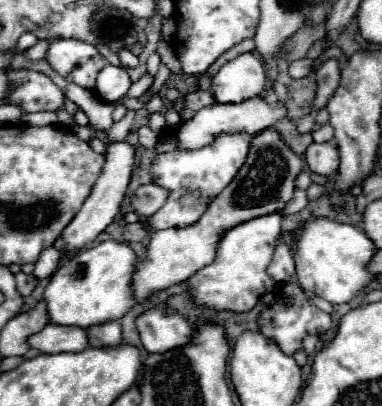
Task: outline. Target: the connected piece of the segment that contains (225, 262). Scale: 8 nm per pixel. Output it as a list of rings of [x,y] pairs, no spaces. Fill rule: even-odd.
[[[281,214],[261,216],[229,230],[219,242],[215,260],[187,280],[189,290],[195,296],[195,302],[211,306],[215,310],[249,312],[265,292],[273,290],[273,280],[267,274],[267,266],[271,262],[279,236],[281,236]]]

